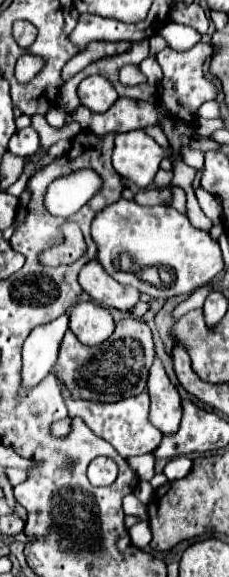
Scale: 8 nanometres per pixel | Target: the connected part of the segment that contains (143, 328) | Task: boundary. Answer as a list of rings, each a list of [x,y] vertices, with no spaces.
[[[123,318],[115,326],[111,338],[99,346],[85,346],[71,330],[67,330],[59,346],[59,356],[53,374],[57,376],[57,380],[61,380],[61,384],[69,390],[73,398],[113,404],[117,400],[137,396],[145,390],[153,360],[155,346],[151,340],[149,326],[137,318]]]

